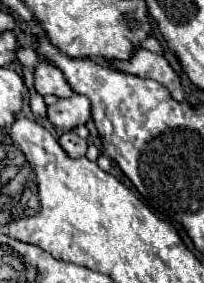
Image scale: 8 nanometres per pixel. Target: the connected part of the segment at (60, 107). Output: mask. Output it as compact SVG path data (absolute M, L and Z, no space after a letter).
M82 94L60 98L54 106L48 106L48 122L58 130L72 130L78 124L86 124L90 118L90 100Z

